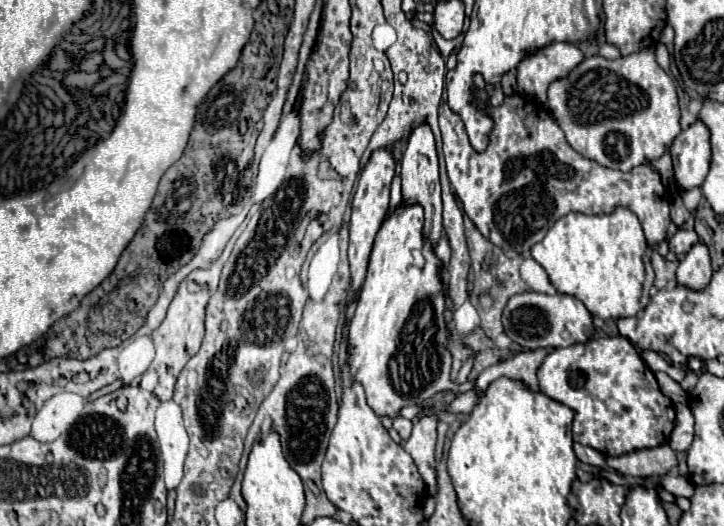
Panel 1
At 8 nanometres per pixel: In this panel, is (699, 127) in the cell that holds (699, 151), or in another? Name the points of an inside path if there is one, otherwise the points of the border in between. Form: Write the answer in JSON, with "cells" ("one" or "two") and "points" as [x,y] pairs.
{"cells":"one","points":[[699,139]]}

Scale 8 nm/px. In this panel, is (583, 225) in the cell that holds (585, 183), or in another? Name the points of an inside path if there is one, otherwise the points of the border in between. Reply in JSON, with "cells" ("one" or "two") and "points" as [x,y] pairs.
{"cells":"two","points":[[545,236],[548,230],[560,218],[572,212],[581,212],[587,215],[606,215],[614,212],[616,208],[624,208]]}

